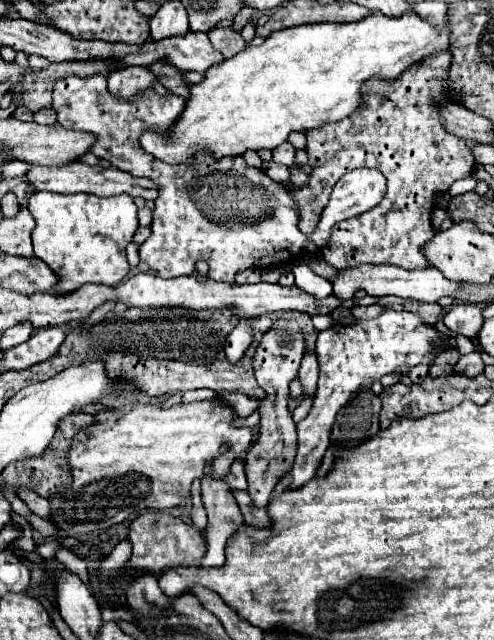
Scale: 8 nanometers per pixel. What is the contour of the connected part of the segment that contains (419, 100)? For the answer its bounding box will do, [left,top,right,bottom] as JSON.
[285,53,475,269]

